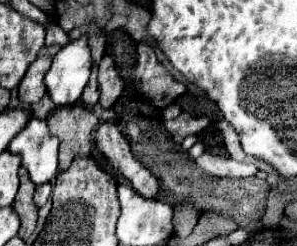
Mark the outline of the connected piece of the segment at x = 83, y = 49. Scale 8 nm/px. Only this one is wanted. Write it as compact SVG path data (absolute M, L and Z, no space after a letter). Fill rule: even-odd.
M71 40L65 48L61 48L49 72L45 74L47 96L57 108L73 106L89 80L91 72L91 52L87 40Z

